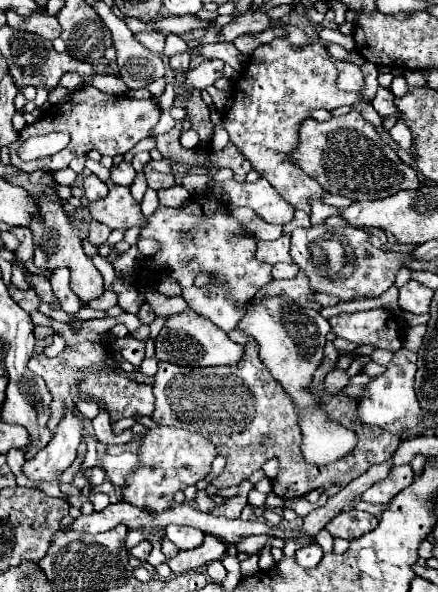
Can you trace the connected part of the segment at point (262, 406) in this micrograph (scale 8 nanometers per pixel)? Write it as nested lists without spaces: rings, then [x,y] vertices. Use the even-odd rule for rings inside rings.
[[[231,331],[229,337],[245,347],[245,353],[241,361],[235,367],[181,367],[173,363],[159,361],[159,371],[155,375],[153,391],[155,391],[155,411],[151,419],[157,425],[169,425],[169,427],[183,427],[187,431],[197,431],[209,441],[215,443],[219,455],[227,459],[225,469],[219,477],[213,479],[213,485],[217,489],[239,485],[241,479],[247,479],[251,473],[255,473],[263,463],[269,459],[279,459],[279,473],[272,480],[272,492],[283,499],[297,499],[307,495],[313,489],[323,487],[327,495],[339,493],[347,483],[351,483],[355,477],[363,475],[371,465],[387,461],[397,445],[401,443],[399,435],[393,435],[389,431],[381,431],[377,427],[369,427],[353,415],[353,407],[357,407],[357,399],[349,399],[347,395],[329,395],[325,391],[325,377],[327,373],[337,365],[339,353],[331,341],[325,345],[325,359],[319,371],[315,373],[313,389],[319,393],[321,405],[325,411],[339,419],[345,427],[353,429],[359,435],[359,445],[353,455],[347,455],[341,461],[335,461],[331,465],[309,465],[303,461],[301,455],[301,433],[299,433],[299,419],[293,407],[291,397],[275,383],[275,379],[269,375],[267,367],[259,359],[259,347],[255,339],[245,337],[241,331]]]

